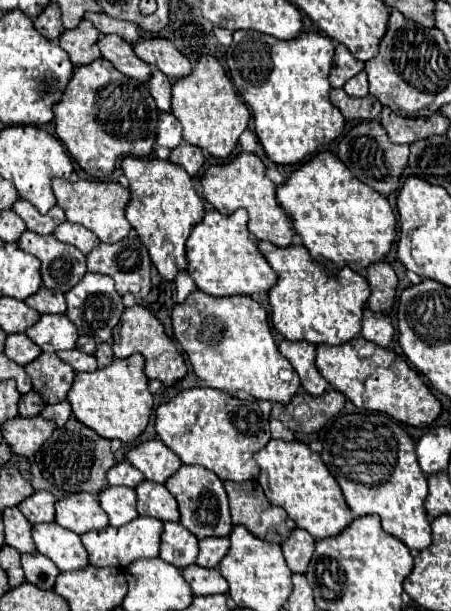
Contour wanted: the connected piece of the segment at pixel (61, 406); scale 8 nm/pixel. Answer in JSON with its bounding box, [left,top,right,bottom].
[41,400,71,426]

